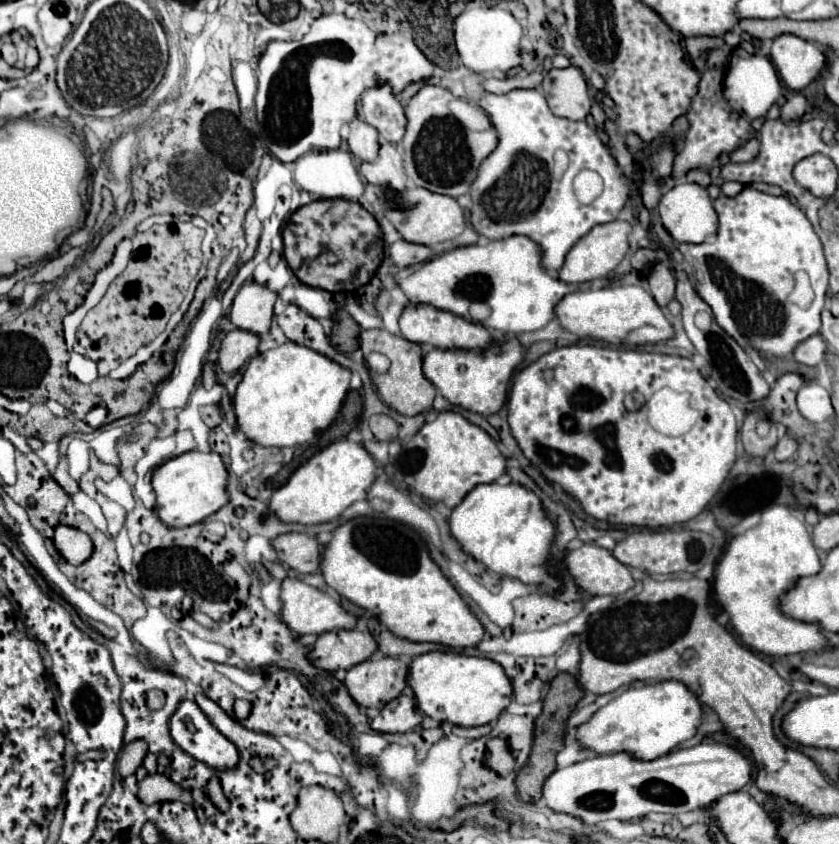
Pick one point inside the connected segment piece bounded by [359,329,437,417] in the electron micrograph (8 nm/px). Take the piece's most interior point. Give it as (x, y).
(404, 387)

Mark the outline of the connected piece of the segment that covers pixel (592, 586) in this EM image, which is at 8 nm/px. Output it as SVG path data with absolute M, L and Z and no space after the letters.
M585 543L571 551L565 557L565 565L575 583L589 595L621 595L635 585L629 567L599 545Z

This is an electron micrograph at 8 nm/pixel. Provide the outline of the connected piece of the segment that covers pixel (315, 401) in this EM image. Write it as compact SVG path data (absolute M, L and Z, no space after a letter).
M287 341L275 349L267 349L249 361L243 379L233 397L237 425L239 429L255 443L267 447L298 447L297 453L306 447L307 441L313 441L323 429L327 429L337 417L343 399L349 391L351 371L335 363L333 359L293 341Z

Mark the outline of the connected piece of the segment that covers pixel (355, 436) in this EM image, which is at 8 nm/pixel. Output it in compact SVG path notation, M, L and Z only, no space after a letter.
M358 429L331 443L321 453L302 463L287 483L271 495L269 507L277 513L281 521L293 523L327 523L335 521L349 505L355 501L365 501L367 493L375 481L377 465L373 457L363 447L362 435Z

